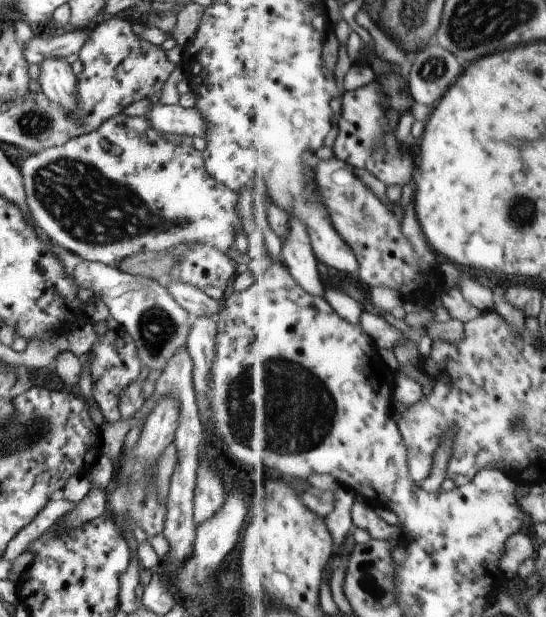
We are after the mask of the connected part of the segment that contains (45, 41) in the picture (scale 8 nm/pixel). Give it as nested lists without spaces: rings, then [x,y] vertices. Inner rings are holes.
[[[67,27],[59,31],[59,34],[54,36],[38,36],[37,34],[24,45],[24,59],[28,64],[40,65],[46,59],[65,59],[72,53],[78,53],[80,46],[86,41],[86,33],[83,29]]]

